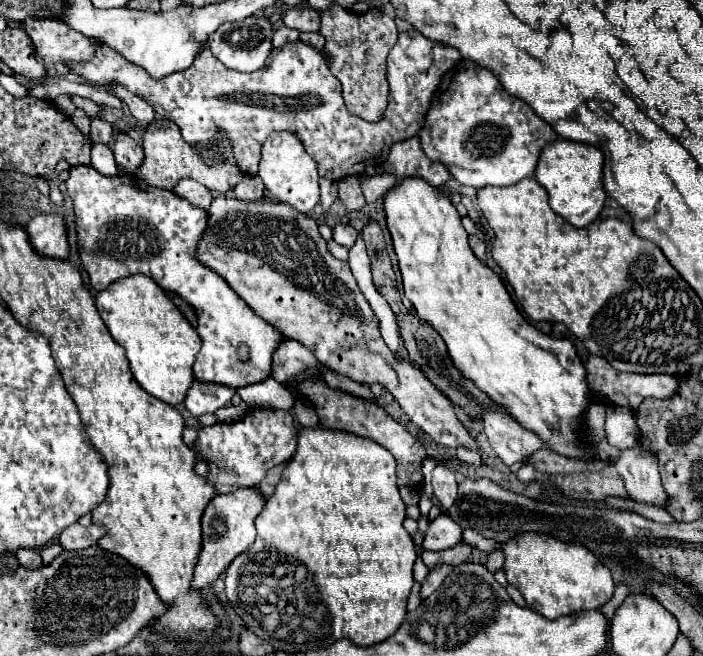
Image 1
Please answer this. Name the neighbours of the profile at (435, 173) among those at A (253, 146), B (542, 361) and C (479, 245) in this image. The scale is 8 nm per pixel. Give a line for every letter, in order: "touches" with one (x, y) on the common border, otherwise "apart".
A: touches (395, 143)
B: touches (420, 180)
C: apart

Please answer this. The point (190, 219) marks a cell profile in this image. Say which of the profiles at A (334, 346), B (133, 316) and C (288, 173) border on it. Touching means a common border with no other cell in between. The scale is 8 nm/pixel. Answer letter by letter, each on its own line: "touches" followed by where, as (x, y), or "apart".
A: touches (229, 284)
B: touches (137, 274)
C: apart

